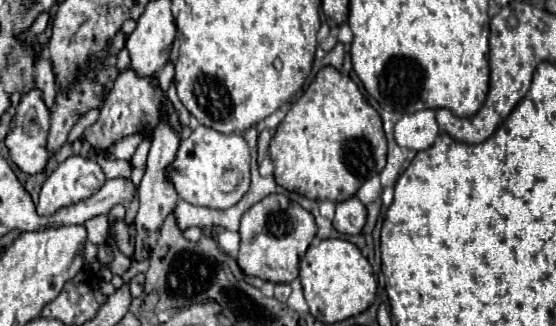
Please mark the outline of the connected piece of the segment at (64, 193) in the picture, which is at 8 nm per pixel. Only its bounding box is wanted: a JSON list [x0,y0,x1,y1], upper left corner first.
[36,156,106,216]

